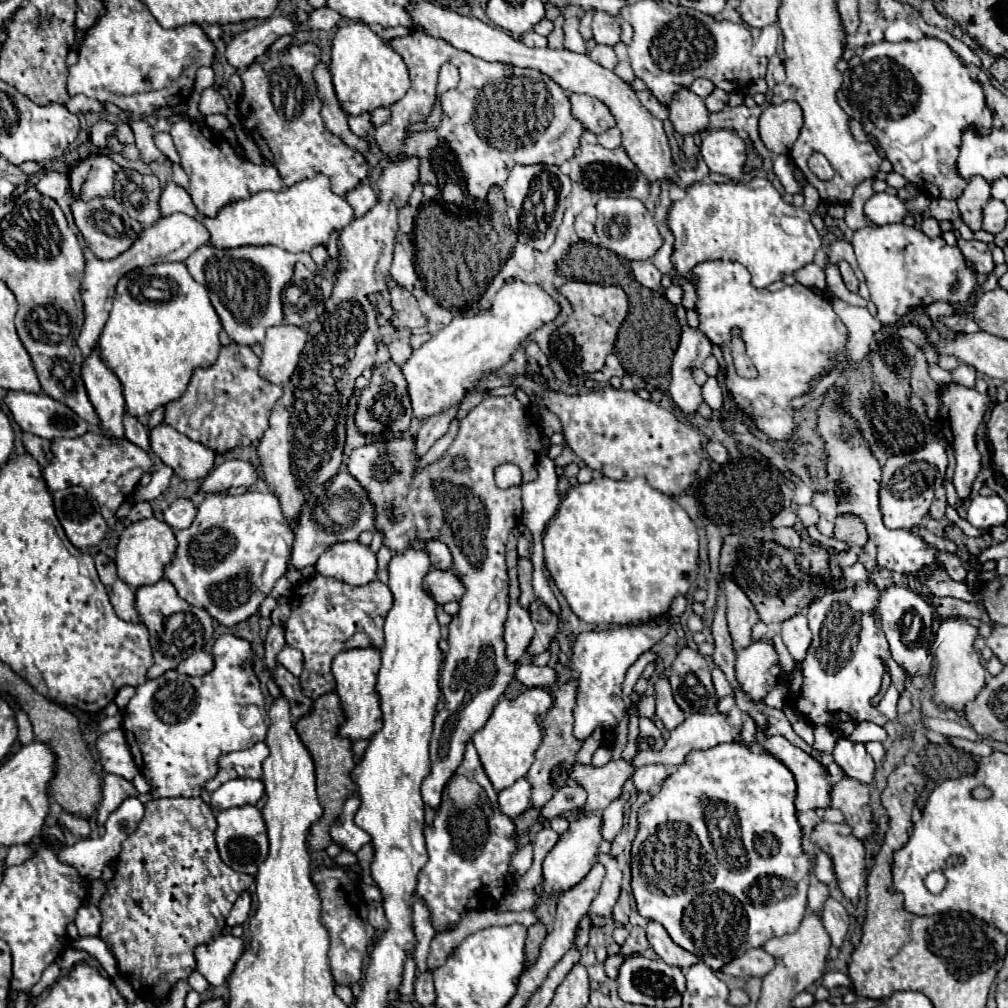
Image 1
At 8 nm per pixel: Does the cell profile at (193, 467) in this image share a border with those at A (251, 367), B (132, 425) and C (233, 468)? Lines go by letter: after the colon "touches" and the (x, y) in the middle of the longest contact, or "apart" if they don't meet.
A: touches (190, 438)
B: touches (149, 441)
C: touches (209, 472)

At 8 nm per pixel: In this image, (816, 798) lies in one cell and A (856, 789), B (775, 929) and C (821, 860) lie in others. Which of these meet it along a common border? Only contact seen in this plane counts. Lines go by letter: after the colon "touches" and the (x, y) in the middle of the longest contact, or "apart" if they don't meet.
A: touches (829, 795)
B: touches (790, 772)
C: apart

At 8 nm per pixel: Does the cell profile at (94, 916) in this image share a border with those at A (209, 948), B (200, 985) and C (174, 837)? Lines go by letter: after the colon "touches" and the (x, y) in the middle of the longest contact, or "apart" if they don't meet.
A: apart
B: apart
C: touches (101, 920)

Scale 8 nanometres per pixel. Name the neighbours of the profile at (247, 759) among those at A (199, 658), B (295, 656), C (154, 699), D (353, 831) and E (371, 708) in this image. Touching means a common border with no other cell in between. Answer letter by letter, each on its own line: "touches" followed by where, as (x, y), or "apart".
A: apart
B: apart
C: touches (222, 755)
D: apart
E: apart

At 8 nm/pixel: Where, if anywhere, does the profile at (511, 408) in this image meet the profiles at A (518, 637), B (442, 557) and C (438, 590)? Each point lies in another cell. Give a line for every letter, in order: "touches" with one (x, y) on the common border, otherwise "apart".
A: touches (505, 640)
B: touches (447, 547)
C: touches (461, 581)

